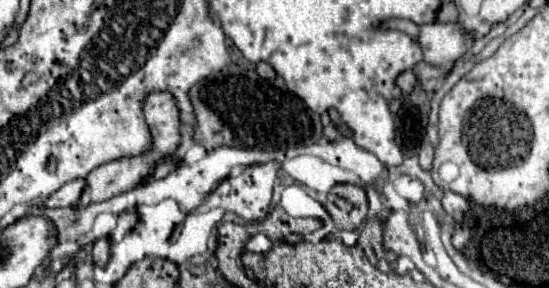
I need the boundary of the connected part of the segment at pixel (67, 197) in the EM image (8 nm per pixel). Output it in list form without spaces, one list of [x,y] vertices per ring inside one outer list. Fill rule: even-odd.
[[[74,179],[70,183],[66,183],[62,189],[58,189],[58,193],[54,193],[46,207],[68,207],[68,205],[76,205],[82,197],[82,191],[86,187],[86,179]]]

